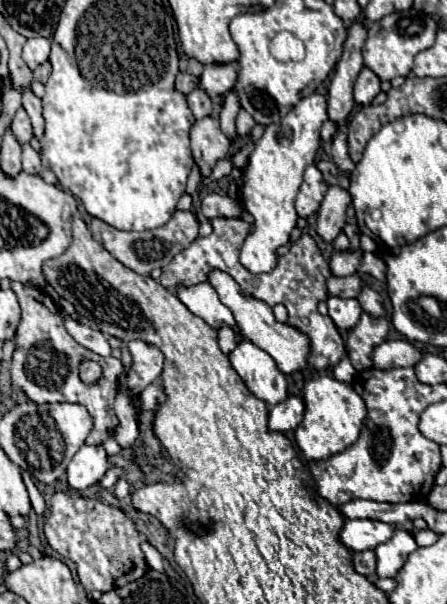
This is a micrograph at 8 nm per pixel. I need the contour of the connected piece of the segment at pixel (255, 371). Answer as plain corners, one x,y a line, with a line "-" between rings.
238,343
230,353
230,361
250,393
264,403
274,407
288,397
284,373
278,371
274,359
254,343

